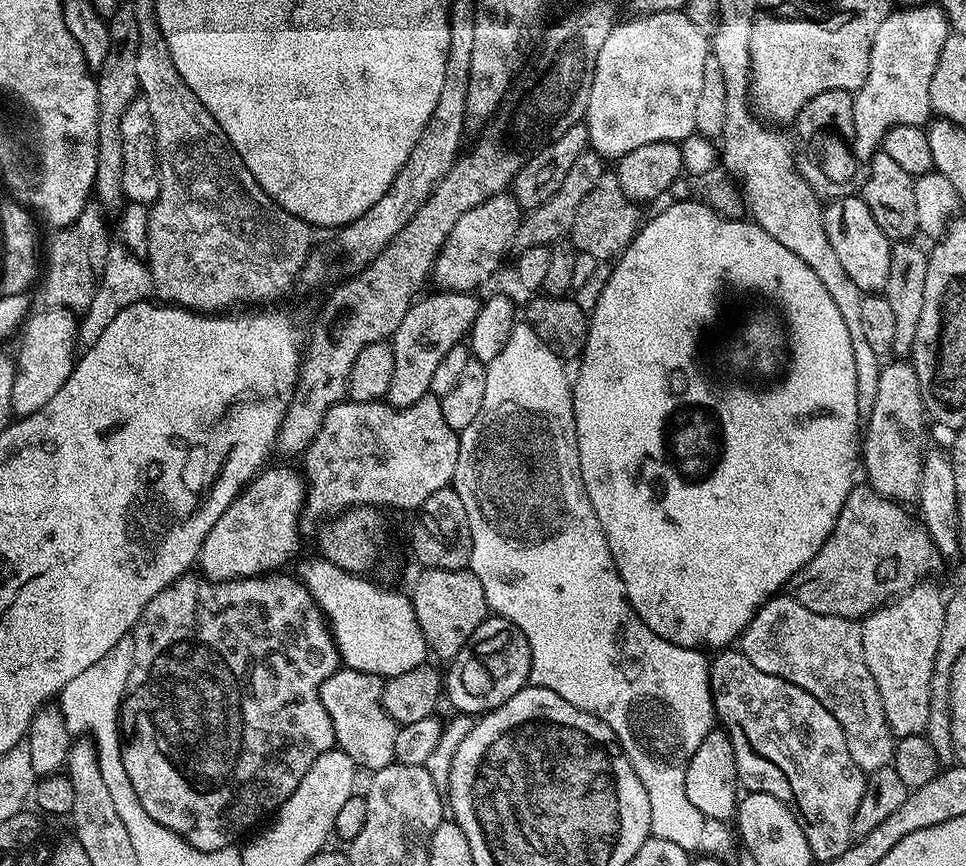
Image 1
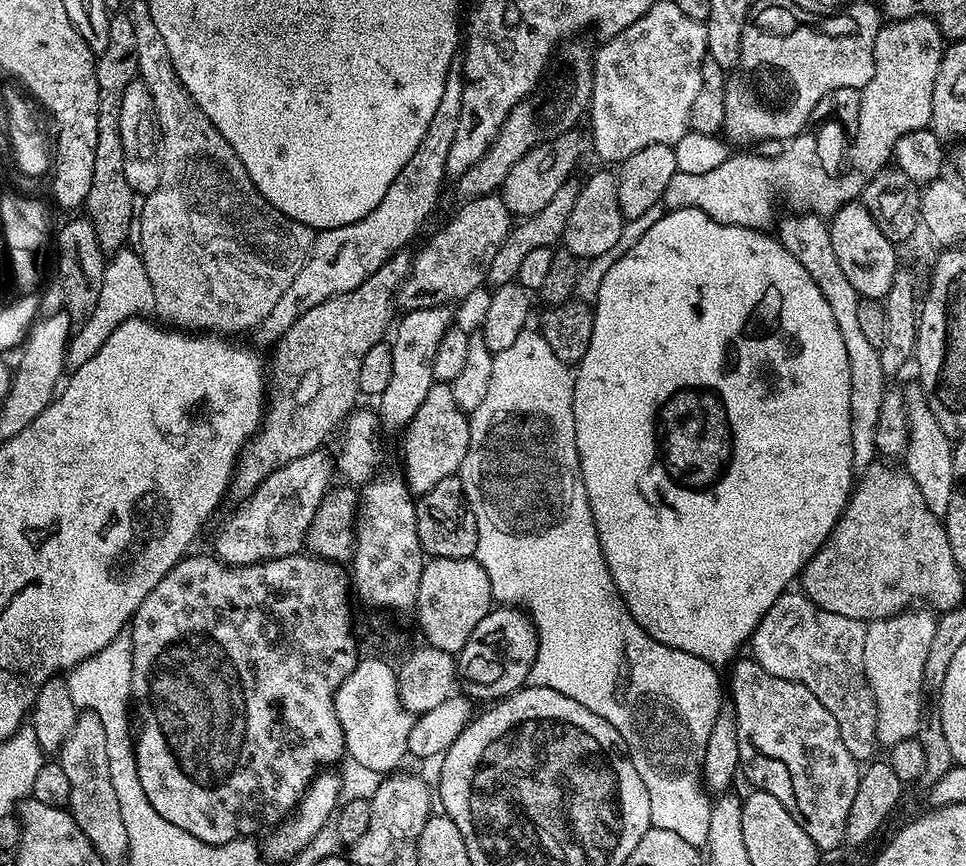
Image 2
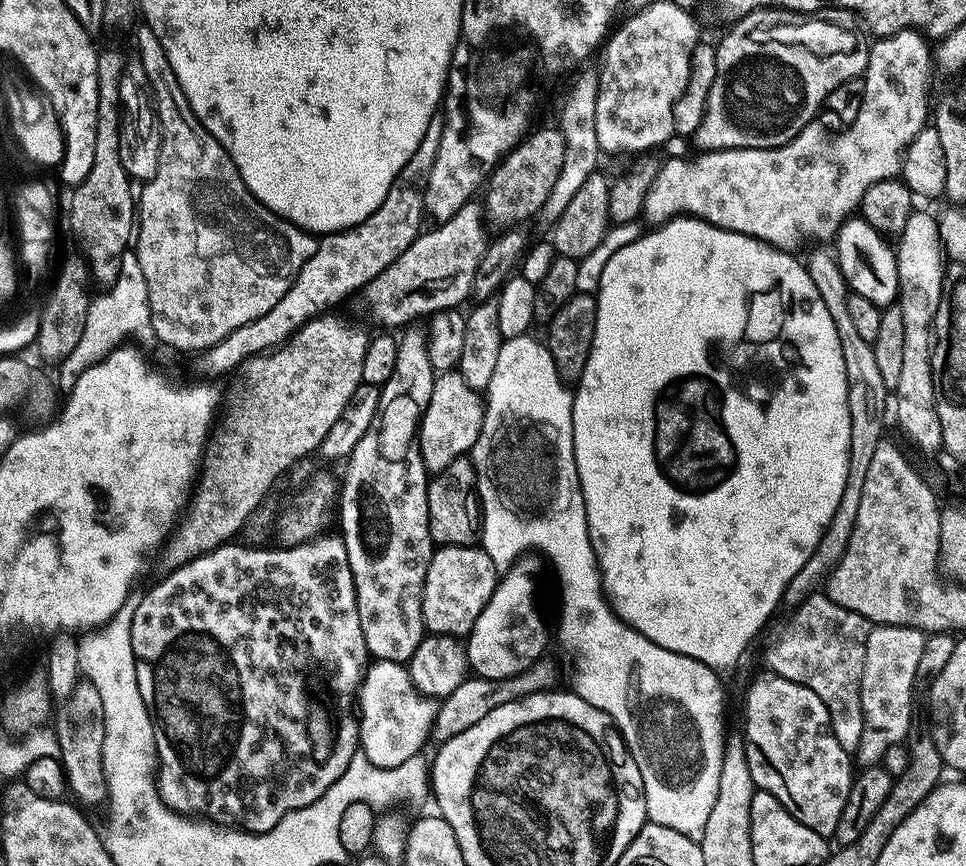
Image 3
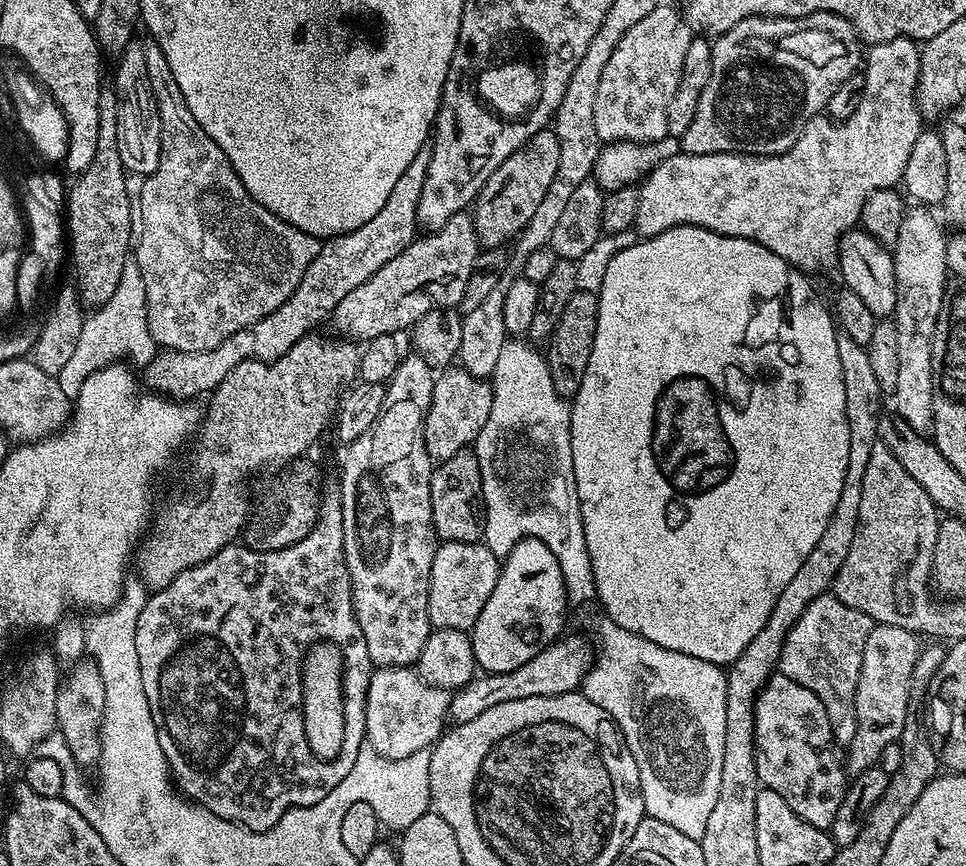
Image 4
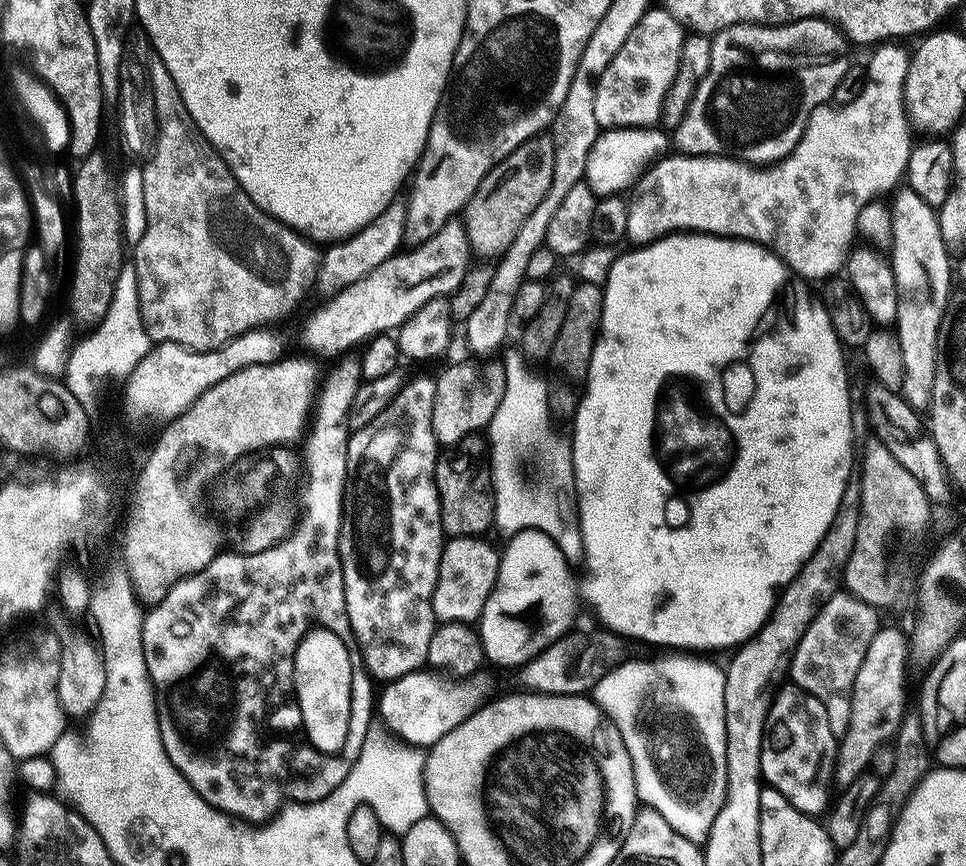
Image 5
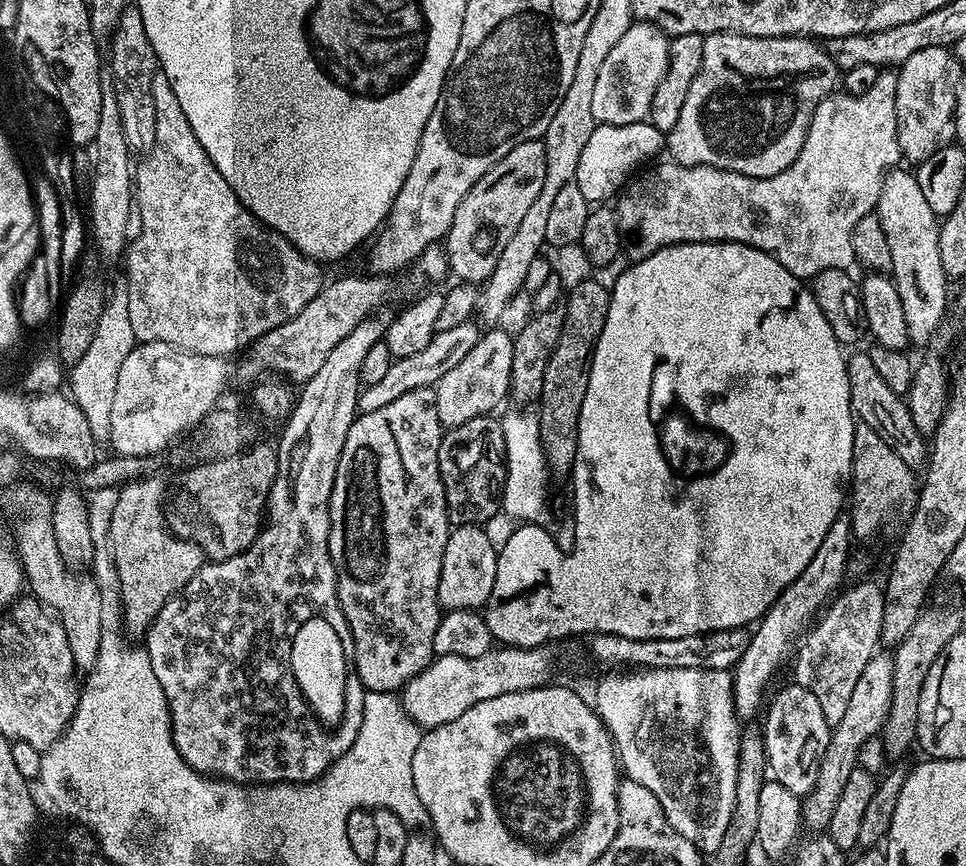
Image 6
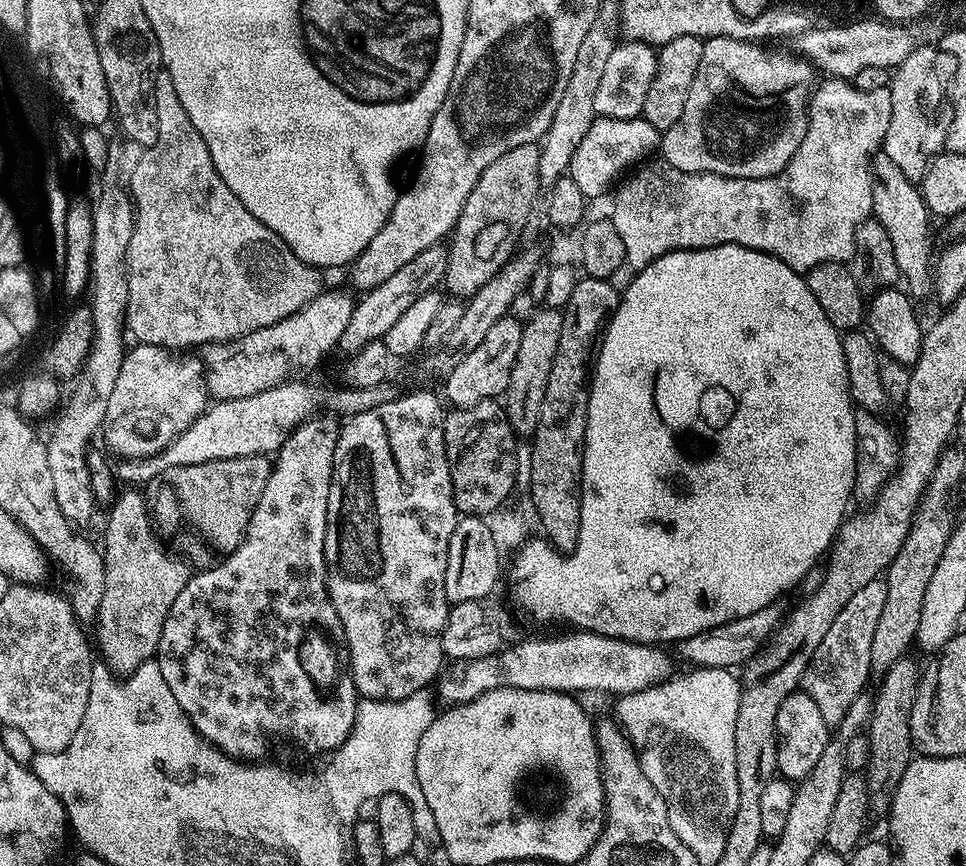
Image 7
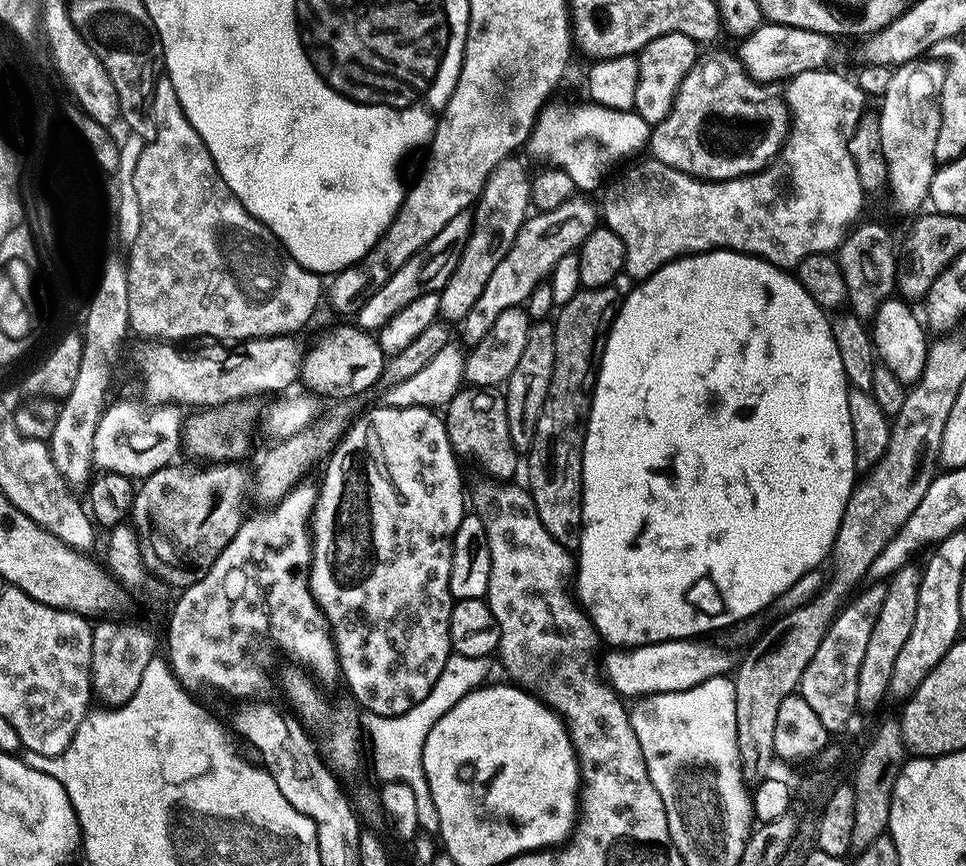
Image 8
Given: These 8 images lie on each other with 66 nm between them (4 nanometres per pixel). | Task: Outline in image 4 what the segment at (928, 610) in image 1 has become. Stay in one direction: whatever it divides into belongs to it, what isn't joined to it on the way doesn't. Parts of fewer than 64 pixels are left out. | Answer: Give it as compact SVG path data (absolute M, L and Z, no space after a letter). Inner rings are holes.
M876 624L870 630L854 694L856 733L852 741L846 745L846 768L849 773L855 774L869 766L879 765L882 750L897 743L902 730L907 726L910 719L910 678L914 662L922 651L922 644L916 640L919 640L917 633L902 630L898 626Z

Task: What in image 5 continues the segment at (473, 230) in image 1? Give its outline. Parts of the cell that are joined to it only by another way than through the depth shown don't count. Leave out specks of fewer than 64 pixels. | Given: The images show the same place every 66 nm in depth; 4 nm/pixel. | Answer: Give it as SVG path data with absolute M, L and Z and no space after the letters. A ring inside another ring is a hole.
M456 218L450 219L446 222L446 226L442 226L442 230L438 230L438 234L434 234L426 242L398 251L395 256L386 258L382 266L374 266L374 270L370 270L366 278L358 278L358 282L346 286L346 290L336 292L325 299L323 301L325 304L321 308L314 309L304 324L304 344L313 352L311 353L313 357L336 356L339 352L354 347L355 344L363 345L371 341L373 336L391 333L399 329L400 325L407 322L422 306L426 306L426 302L439 296L451 297L452 293L458 290L469 267L470 249L463 223Z

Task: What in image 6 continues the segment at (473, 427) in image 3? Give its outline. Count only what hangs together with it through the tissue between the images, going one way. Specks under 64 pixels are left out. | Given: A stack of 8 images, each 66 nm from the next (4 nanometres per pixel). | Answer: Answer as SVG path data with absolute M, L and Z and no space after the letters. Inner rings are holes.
M492 326L481 335L480 341L449 370L436 385L436 405L438 418L445 429L462 426L462 422L470 422L470 418L487 416L495 413L496 407L510 396L512 379L510 366L514 362L514 336L510 331L503 332L503 327Z

